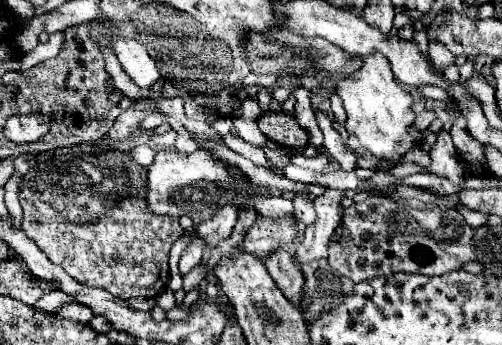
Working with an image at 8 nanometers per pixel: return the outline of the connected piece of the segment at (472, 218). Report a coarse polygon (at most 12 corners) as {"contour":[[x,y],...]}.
{"contour":[[460,206],[464,216],[472,228],[478,228],[486,222],[486,214]]}

